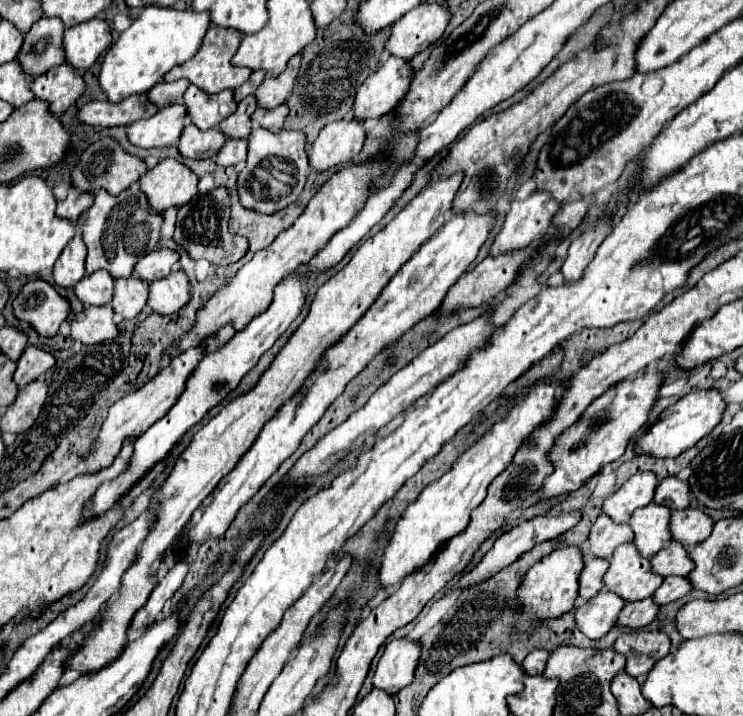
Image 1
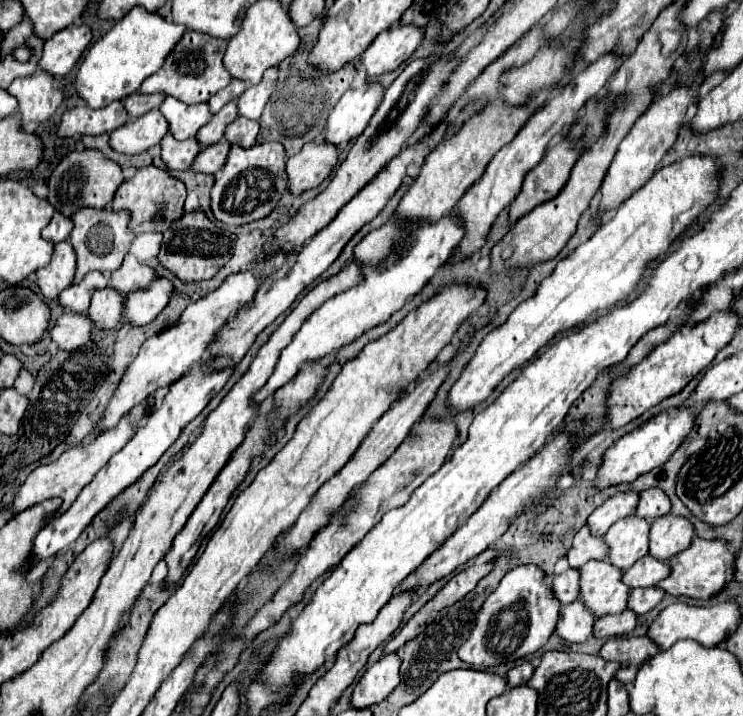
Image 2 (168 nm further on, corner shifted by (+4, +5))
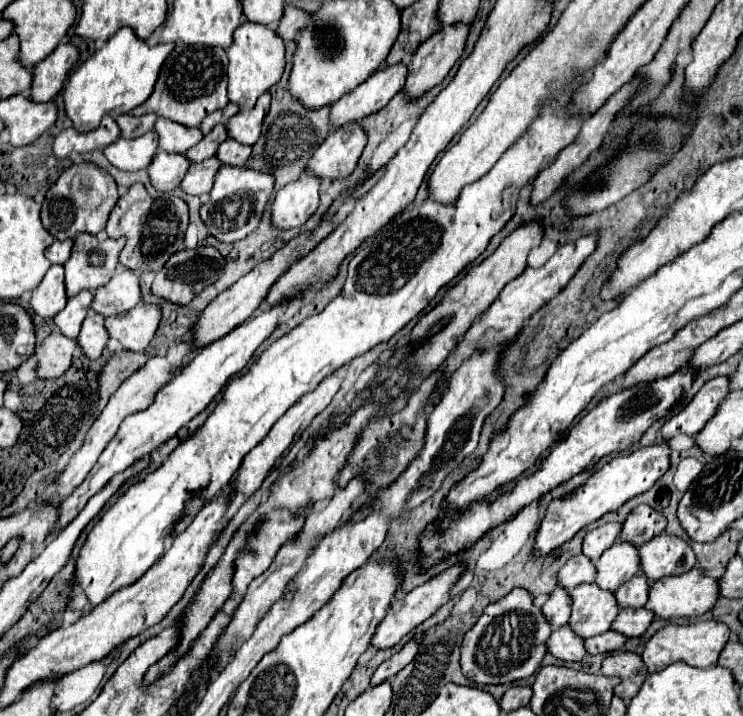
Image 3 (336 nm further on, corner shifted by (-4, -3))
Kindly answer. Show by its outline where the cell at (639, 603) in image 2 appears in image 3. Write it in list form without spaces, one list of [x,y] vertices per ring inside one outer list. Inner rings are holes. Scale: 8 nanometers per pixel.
[[[644,607],[634,609],[634,611],[632,609],[622,609],[618,613],[618,617],[614,619],[610,629],[632,639],[632,637],[640,637],[648,629],[652,619],[654,619],[652,613],[648,613]]]

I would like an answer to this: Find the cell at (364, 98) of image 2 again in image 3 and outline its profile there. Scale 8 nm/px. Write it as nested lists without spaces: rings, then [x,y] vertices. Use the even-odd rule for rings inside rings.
[[[346,125],[344,129],[334,129],[326,141],[314,151],[314,155],[310,157],[306,171],[310,171],[314,177],[318,179],[340,179],[340,177],[348,177],[358,163],[358,157],[362,153],[366,145],[366,133],[362,131],[360,125]]]

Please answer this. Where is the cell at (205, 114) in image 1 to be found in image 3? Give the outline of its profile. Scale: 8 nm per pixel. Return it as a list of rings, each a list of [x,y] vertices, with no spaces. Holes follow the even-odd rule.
[[[158,117],[154,127],[158,135],[158,147],[168,153],[184,155],[202,139],[200,129],[184,129],[184,125],[176,125],[174,121],[168,121],[164,117]]]

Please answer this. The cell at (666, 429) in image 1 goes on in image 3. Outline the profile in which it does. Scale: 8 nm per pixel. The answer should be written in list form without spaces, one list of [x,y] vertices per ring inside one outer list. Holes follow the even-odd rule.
[[[668,443],[642,447],[642,449],[626,455],[626,457],[614,457],[598,473],[594,473],[584,485],[574,489],[570,495],[550,501],[550,505],[546,509],[546,515],[540,521],[540,527],[536,531],[532,555],[534,557],[546,557],[554,549],[558,549],[560,545],[570,541],[572,535],[576,535],[582,527],[594,523],[604,513],[616,511],[628,499],[648,491],[666,473],[668,467],[670,467],[670,447],[668,447]]]

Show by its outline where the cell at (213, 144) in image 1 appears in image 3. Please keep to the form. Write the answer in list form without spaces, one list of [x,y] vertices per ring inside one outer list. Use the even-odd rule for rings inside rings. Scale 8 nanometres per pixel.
[[[160,151],[148,165],[150,183],[156,191],[172,191],[184,179],[184,173],[188,171],[188,167],[190,167],[190,161],[184,155],[178,155],[178,153],[172,155],[172,153]]]

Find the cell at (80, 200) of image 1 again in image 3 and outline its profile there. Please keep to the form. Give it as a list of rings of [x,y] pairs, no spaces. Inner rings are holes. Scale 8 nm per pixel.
[[[54,241],[46,249],[46,259],[54,265],[64,265],[70,257],[70,249],[72,249],[72,241]]]

